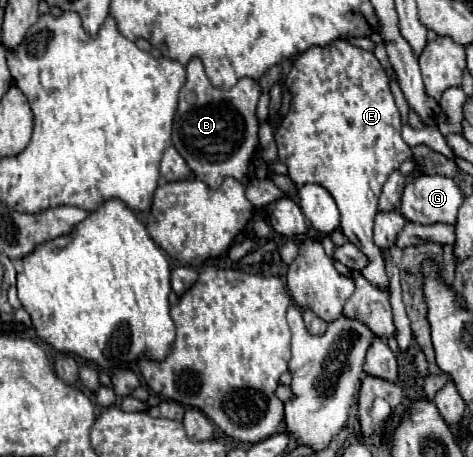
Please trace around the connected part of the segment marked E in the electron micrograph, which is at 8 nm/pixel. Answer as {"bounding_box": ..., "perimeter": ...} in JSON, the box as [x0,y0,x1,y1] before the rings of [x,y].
{"bounding_box":[275,38,413,292],"perimeter":[[[341,38],[303,52],[285,82],[293,100],[275,132],[279,160],[289,166],[289,178],[297,188],[303,188],[303,184],[321,184],[333,196],[341,214],[341,232],[369,260],[361,276],[375,288],[389,292],[385,262],[373,242],[373,218],[381,186],[389,178],[389,172],[413,156],[401,138],[401,118],[389,90],[387,74],[373,52]]]}

